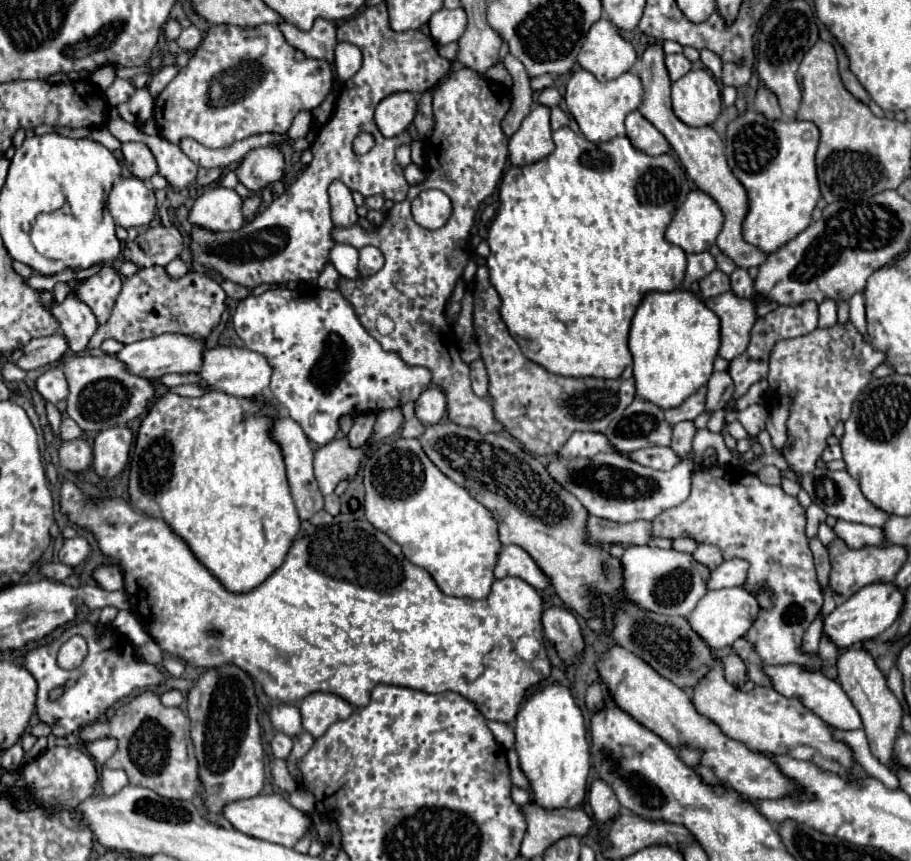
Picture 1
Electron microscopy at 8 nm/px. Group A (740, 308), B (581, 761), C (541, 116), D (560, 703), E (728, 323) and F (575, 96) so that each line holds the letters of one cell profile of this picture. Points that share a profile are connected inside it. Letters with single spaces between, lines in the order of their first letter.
A E
B D
C
F

